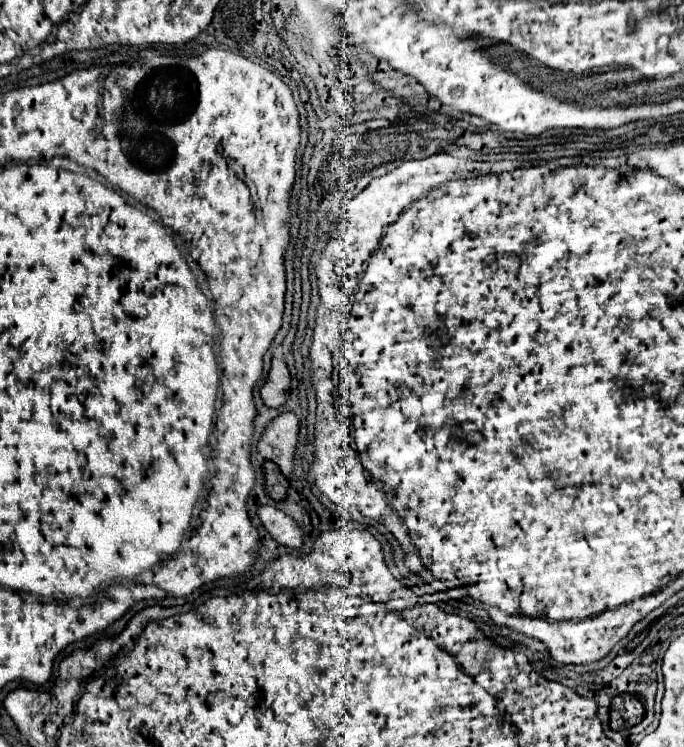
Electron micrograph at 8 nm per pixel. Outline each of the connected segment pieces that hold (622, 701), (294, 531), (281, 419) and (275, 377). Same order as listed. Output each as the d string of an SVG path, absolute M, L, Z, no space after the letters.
M618 694L610 704L610 726L614 730L632 728L644 718L644 706L634 694Z
M262 506L258 510L258 516L260 516L264 528L272 534L272 538L278 544L284 544L290 548L300 548L304 544L298 522L294 518L290 518L286 512L282 512L274 506Z
M286 412L286 414L274 418L266 426L262 438L258 440L258 452L266 460L276 462L280 466L282 474L288 476L288 478L292 476L292 470L294 470L298 436L300 436L298 418L296 418L294 412Z
M274 358L270 376L260 390L264 404L270 406L270 408L284 406L290 398L290 394L288 394L290 392L290 382L292 382L292 378L290 378L290 370L288 370L286 362L282 358Z

